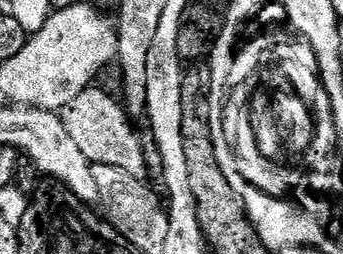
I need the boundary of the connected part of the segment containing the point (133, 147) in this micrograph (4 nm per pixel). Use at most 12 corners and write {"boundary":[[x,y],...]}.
{"boundary":[[103,89],[61,111],[92,165],[146,178],[147,153],[124,106]]}

